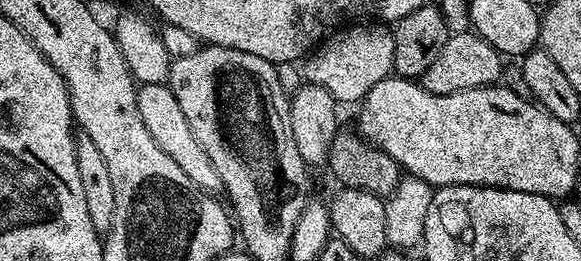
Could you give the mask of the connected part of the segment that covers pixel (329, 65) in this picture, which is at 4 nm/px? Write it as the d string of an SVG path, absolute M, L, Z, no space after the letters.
M354 23L329 34L303 64L305 80L322 85L340 103L363 100L364 95L394 69L392 31L376 23L362 24Z

